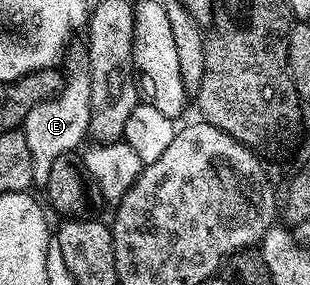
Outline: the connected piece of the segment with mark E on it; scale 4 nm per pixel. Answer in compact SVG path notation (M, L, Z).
M83 65L76 66L64 79L64 87L55 98L30 108L22 127L26 148L32 161L32 180L37 187L44 188L48 183L50 168L58 156L81 149L80 141L89 137L90 124L90 76Z

